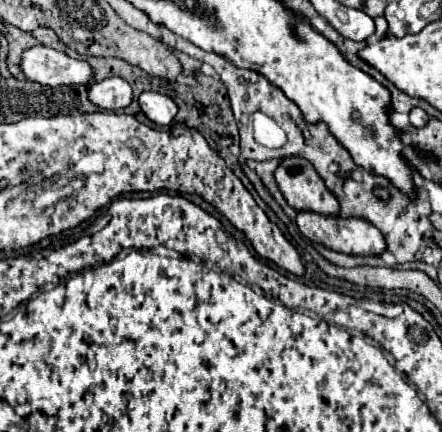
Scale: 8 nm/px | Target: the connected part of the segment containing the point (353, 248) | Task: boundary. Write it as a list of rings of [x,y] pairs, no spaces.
[[[299,211],[297,213],[297,227],[299,231],[311,239],[317,241],[329,249],[343,251],[343,253],[353,253],[353,255],[379,255],[385,251],[385,239],[375,229],[369,221],[363,221],[359,217],[323,217],[321,213],[311,213],[311,211]]]

